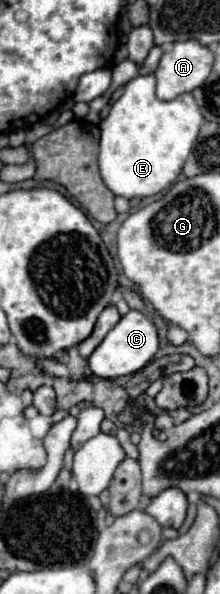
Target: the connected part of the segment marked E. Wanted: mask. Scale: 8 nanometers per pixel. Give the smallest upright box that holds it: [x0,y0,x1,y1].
[99,76,203,198]

